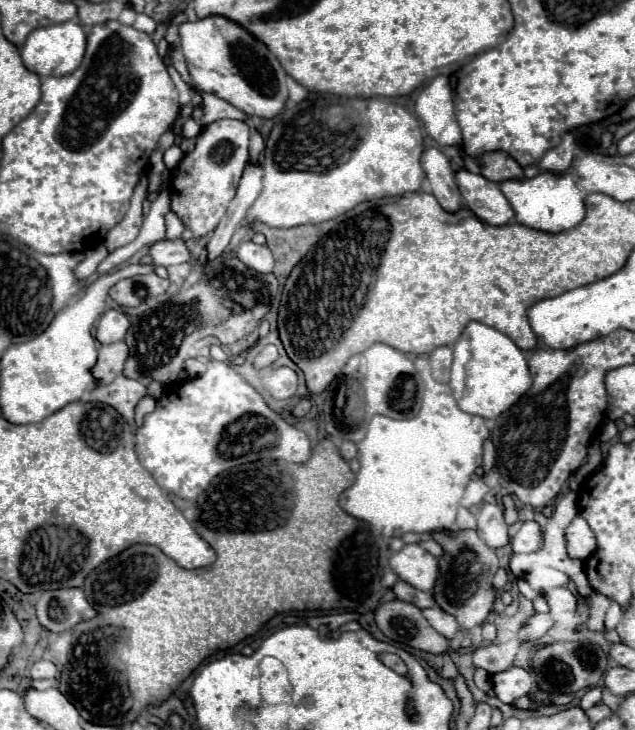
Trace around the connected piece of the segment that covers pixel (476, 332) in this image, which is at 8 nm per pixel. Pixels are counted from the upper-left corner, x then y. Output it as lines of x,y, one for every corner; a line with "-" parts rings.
471,321
461,333
459,341
451,345
451,381
453,397
461,411
485,419
497,419
511,409
531,387
531,373
523,351
501,331

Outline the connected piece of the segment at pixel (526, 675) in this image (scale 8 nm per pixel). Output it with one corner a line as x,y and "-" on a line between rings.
511,667
507,671
491,675
491,685
499,701
513,703
517,697
533,693
539,685
535,673
523,667

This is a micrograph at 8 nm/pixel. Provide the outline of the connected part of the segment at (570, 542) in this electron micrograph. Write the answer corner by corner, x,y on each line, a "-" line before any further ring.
575,517
571,525
565,529
565,545
567,545
567,555
571,559
587,559
593,555
597,541
593,531
589,529
587,521
583,517

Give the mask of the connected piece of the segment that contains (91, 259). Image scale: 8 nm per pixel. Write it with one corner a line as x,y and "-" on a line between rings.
100,244
86,252
83,263
75,269
79,279
87,279
97,271
98,265
106,258
108,252
104,245

